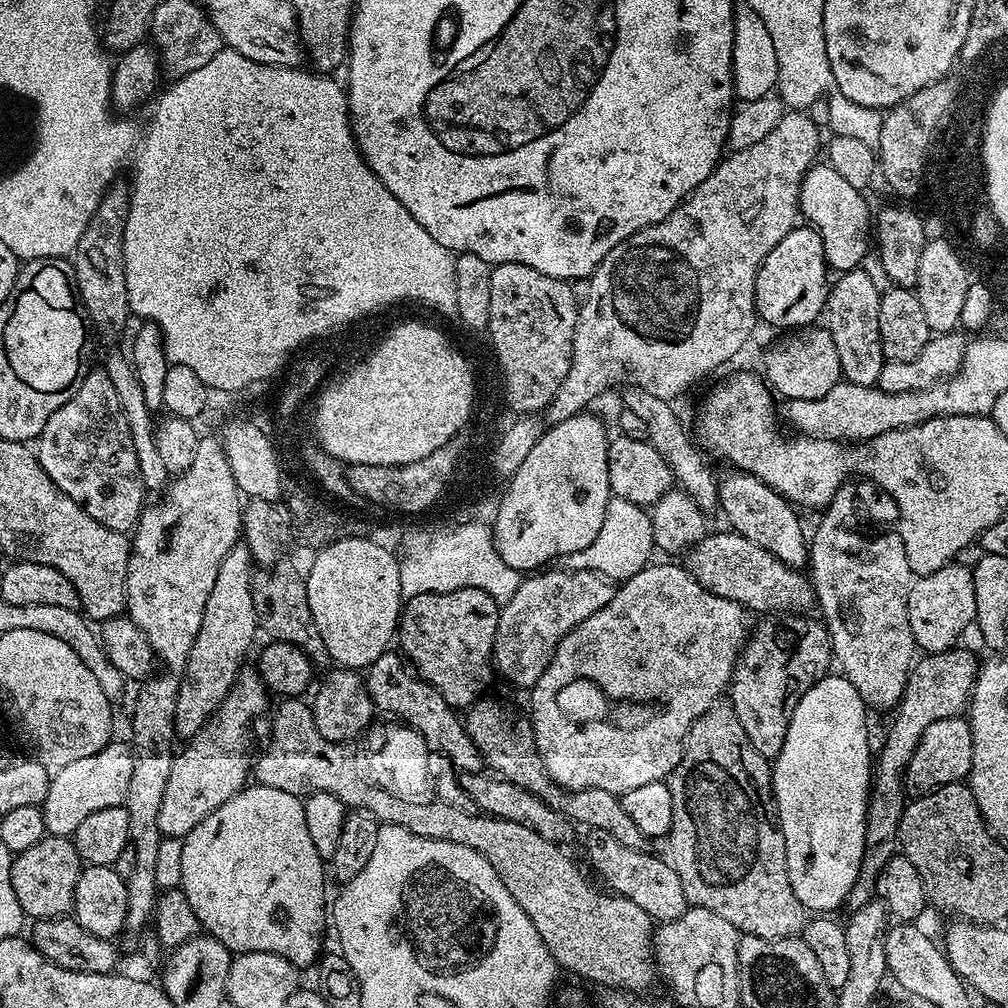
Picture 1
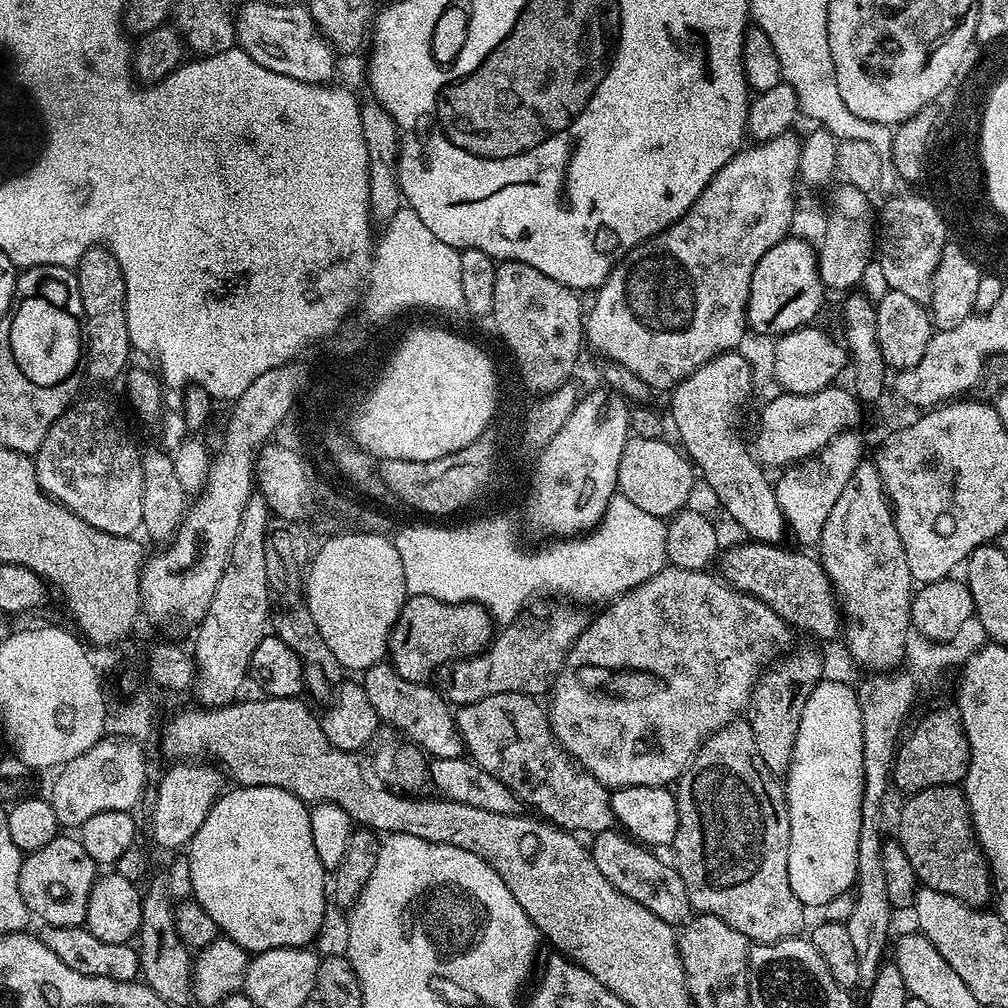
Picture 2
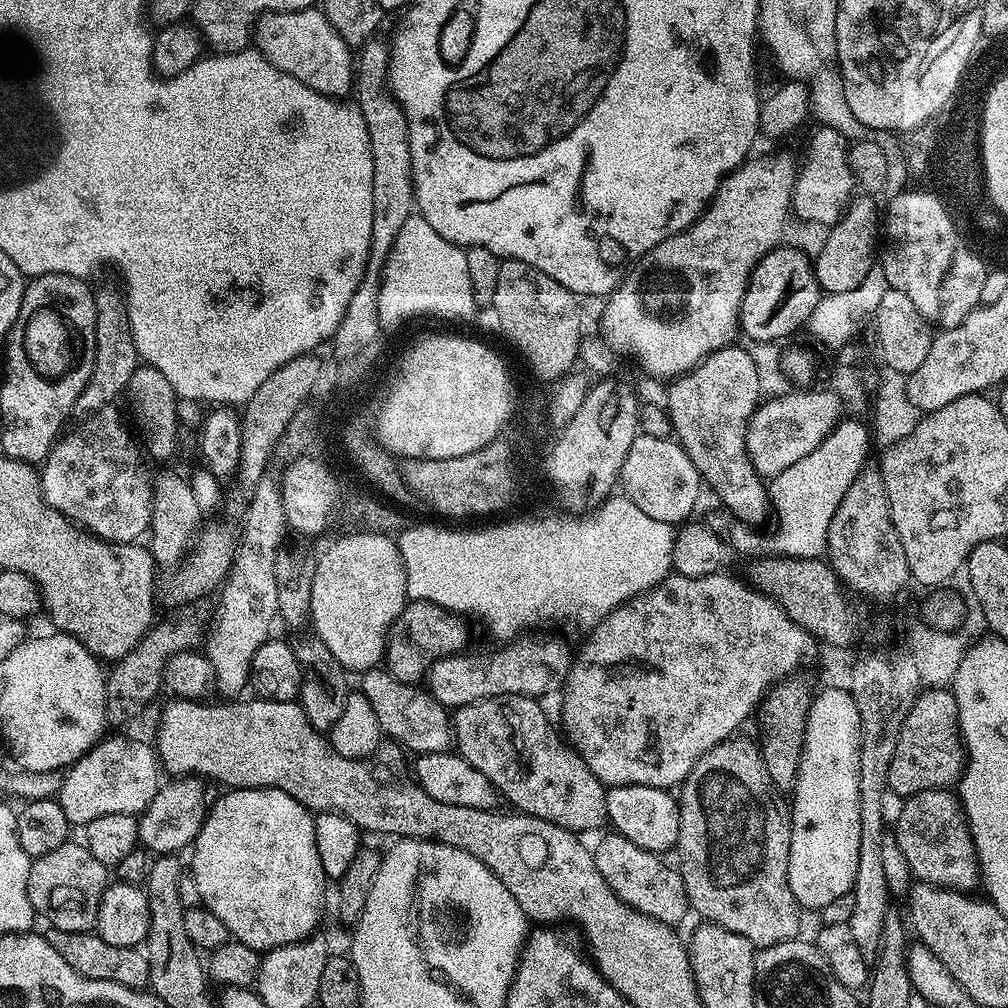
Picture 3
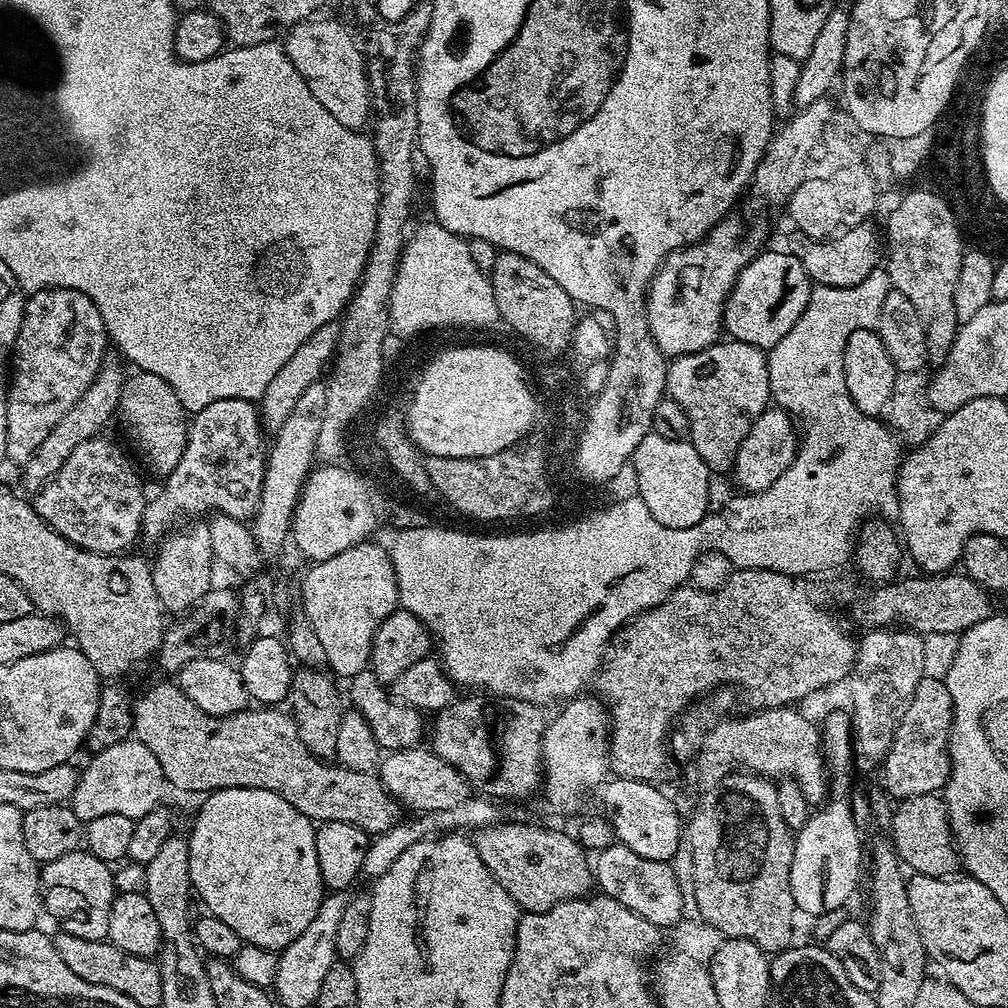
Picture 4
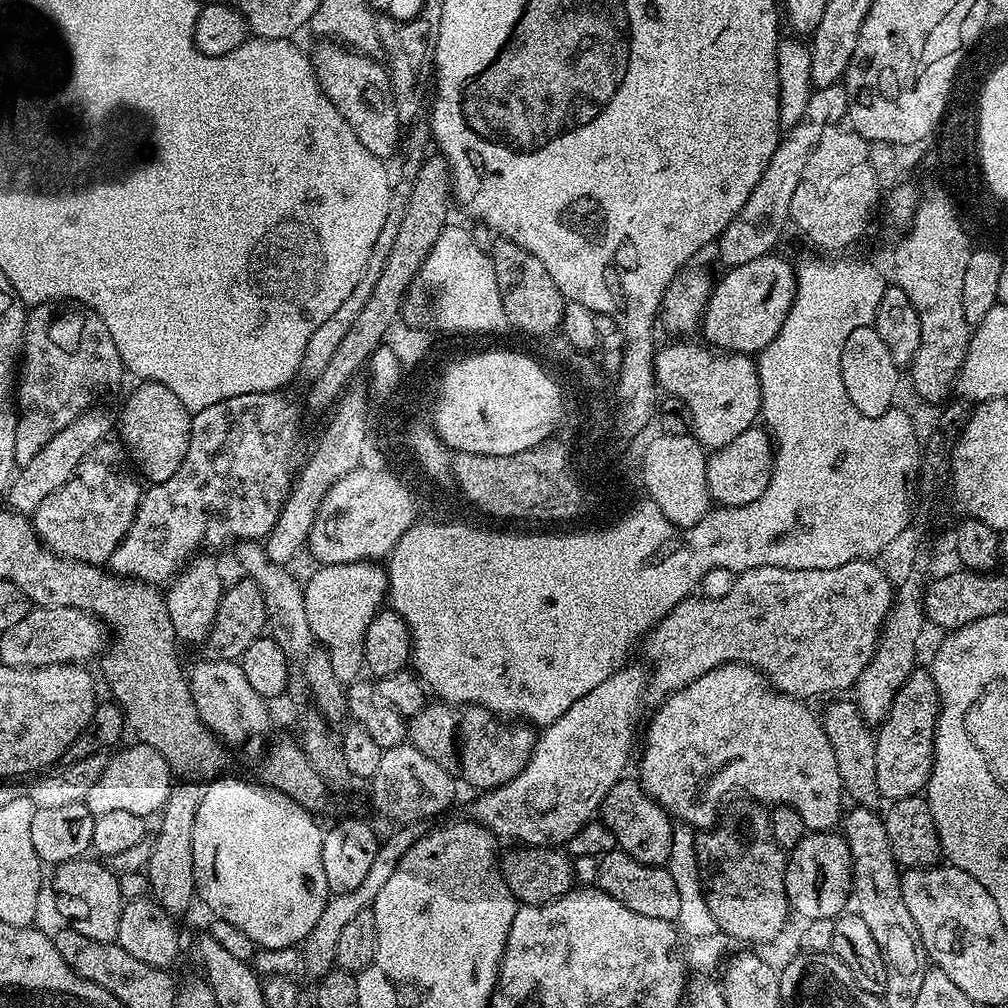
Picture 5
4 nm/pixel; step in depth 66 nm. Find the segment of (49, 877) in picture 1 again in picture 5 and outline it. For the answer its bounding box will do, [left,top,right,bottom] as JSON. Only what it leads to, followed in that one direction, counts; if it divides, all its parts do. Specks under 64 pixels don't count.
[53,858,125,943]

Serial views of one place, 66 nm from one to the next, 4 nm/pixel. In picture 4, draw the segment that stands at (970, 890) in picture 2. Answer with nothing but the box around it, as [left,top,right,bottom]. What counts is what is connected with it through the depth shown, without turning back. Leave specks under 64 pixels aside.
[890,794,962,878]

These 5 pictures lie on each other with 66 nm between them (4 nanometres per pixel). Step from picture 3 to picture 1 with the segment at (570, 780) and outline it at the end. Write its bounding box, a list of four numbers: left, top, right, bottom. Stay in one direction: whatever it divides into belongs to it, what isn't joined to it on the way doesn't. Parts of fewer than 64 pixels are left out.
[463,699,646,849]

